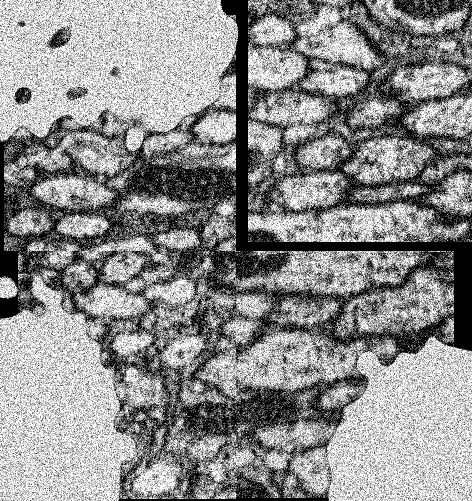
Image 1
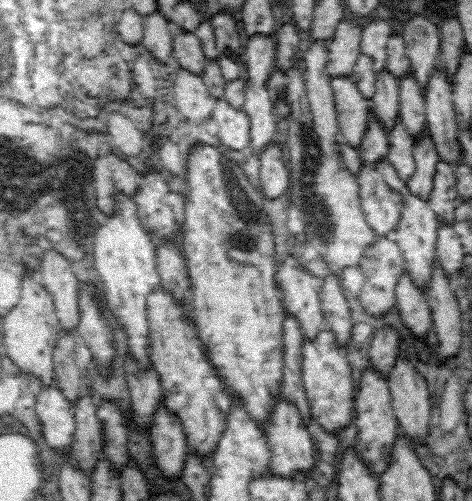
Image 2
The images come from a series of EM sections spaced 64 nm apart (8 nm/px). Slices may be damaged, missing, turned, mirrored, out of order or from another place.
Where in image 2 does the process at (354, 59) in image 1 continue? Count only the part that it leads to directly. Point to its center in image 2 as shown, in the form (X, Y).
(441, 300)

